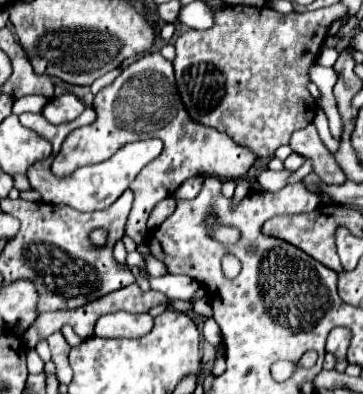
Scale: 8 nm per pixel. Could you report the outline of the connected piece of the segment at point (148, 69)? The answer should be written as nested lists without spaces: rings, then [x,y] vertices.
[[[160,52],[144,54],[142,58],[126,66],[110,86],[96,94],[94,110],[96,108],[96,122],[74,130],[66,138],[60,154],[54,158],[52,170],[58,176],[66,176],[84,164],[96,164],[110,158],[118,148],[132,140],[160,138],[164,142],[162,154],[150,164],[146,164],[138,172],[136,180],[130,184],[130,190],[134,192],[134,204],[126,222],[126,234],[136,244],[148,240],[146,220],[154,206],[160,200],[172,196],[184,180],[192,176],[216,176],[220,180],[238,180],[246,176],[246,172],[256,160],[244,146],[238,146],[228,134],[210,130],[208,126],[196,124],[190,116],[186,116],[186,108],[178,98],[172,62],[168,62]]]

